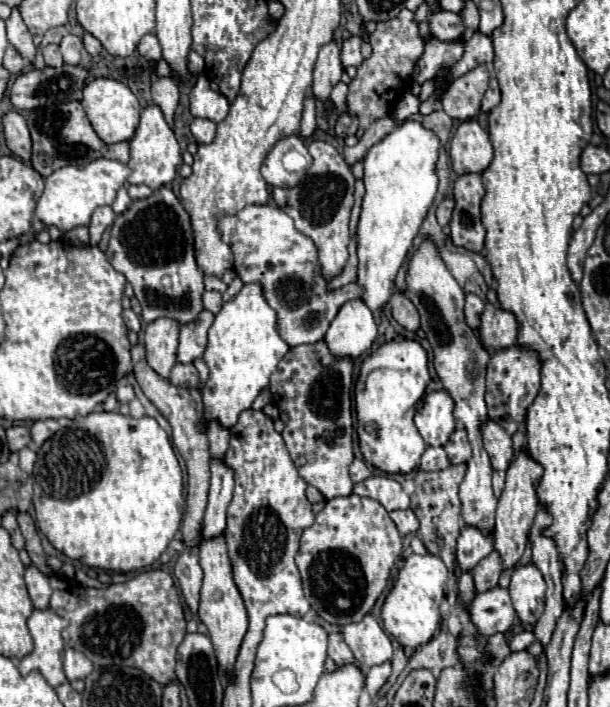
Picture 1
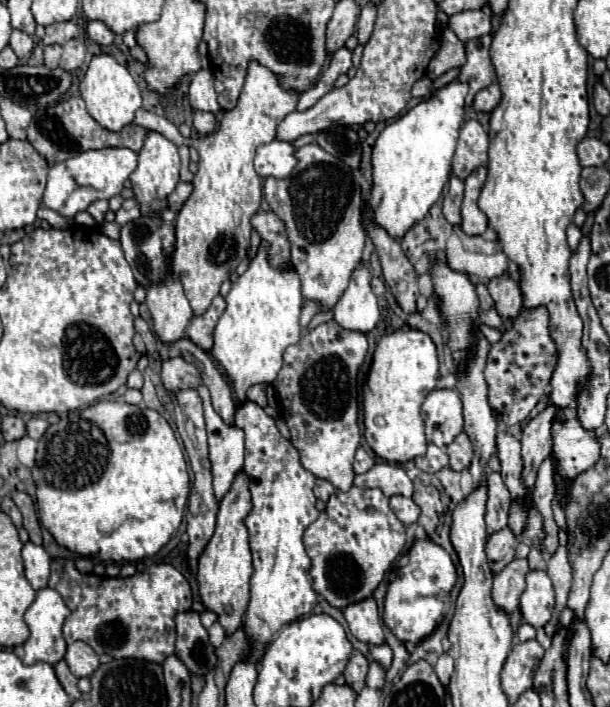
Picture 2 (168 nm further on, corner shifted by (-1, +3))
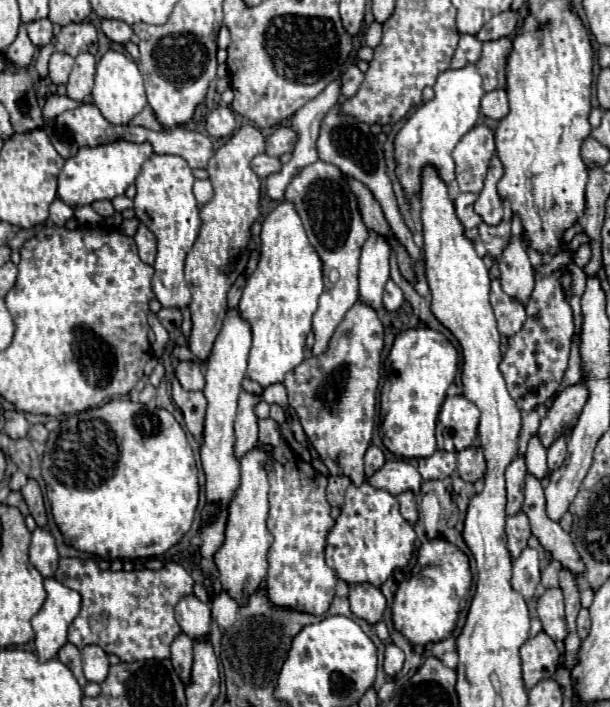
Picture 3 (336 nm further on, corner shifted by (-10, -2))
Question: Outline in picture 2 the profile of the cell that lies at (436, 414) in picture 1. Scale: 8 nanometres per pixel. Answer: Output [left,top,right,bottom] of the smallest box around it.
[421,389,463,447]

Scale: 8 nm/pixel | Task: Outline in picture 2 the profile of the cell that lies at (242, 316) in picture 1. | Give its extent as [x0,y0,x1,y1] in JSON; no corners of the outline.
[211,243,303,405]

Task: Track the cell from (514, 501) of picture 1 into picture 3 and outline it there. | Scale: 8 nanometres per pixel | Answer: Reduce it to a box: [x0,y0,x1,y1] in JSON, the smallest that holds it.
[538,382,588,448]

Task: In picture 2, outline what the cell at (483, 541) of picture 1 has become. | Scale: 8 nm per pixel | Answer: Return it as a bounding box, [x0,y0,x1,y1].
[485,473,511,535]

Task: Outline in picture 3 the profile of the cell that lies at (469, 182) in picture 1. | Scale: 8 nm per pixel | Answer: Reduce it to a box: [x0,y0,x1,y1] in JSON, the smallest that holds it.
[474,156,502,224]

